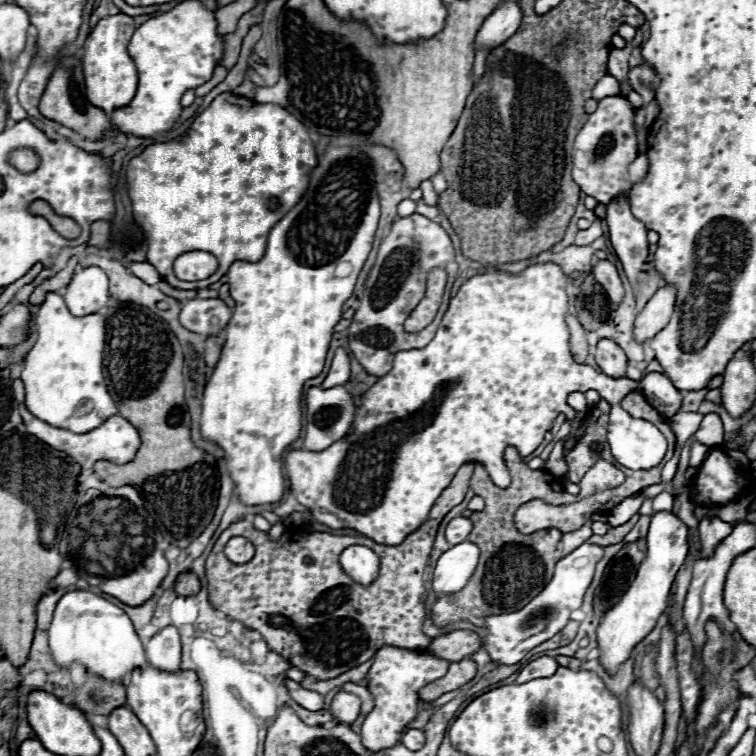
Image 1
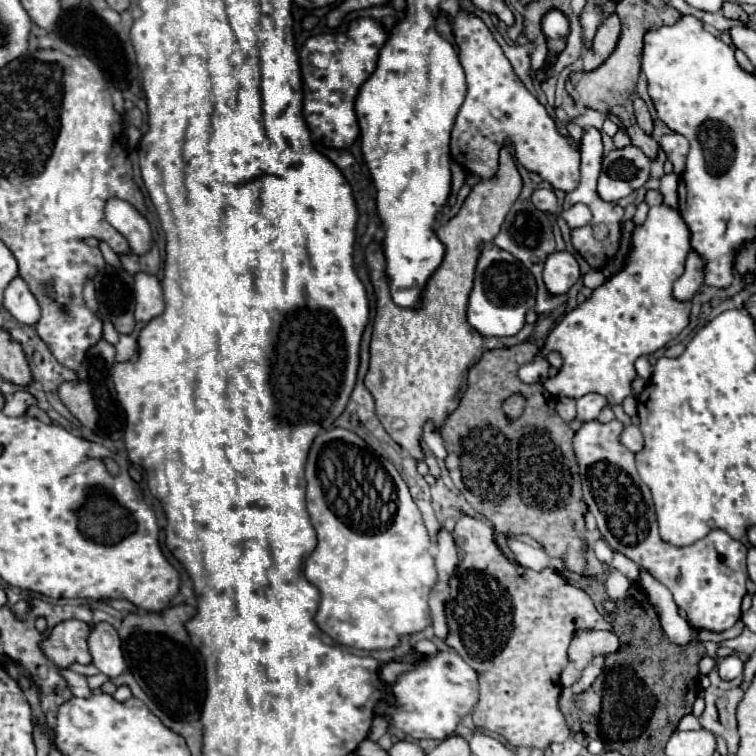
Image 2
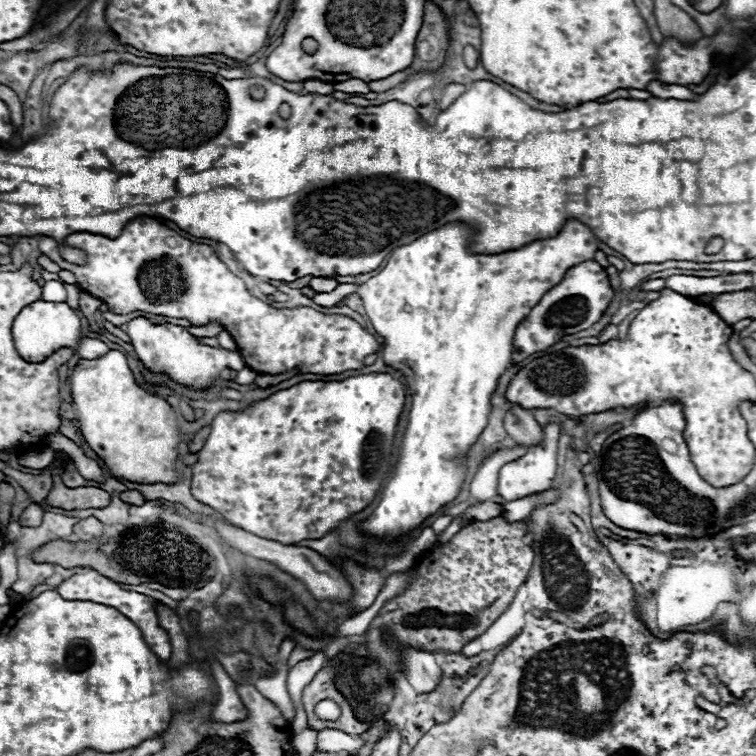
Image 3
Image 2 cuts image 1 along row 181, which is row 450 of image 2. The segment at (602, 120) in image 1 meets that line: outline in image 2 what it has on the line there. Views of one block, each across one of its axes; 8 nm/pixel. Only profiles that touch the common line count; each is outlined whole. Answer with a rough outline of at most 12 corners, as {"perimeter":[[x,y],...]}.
{"perimeter":[[624,424],[574,436],[602,538],[672,592],[694,628],[740,620],[748,548],[658,534]]}

